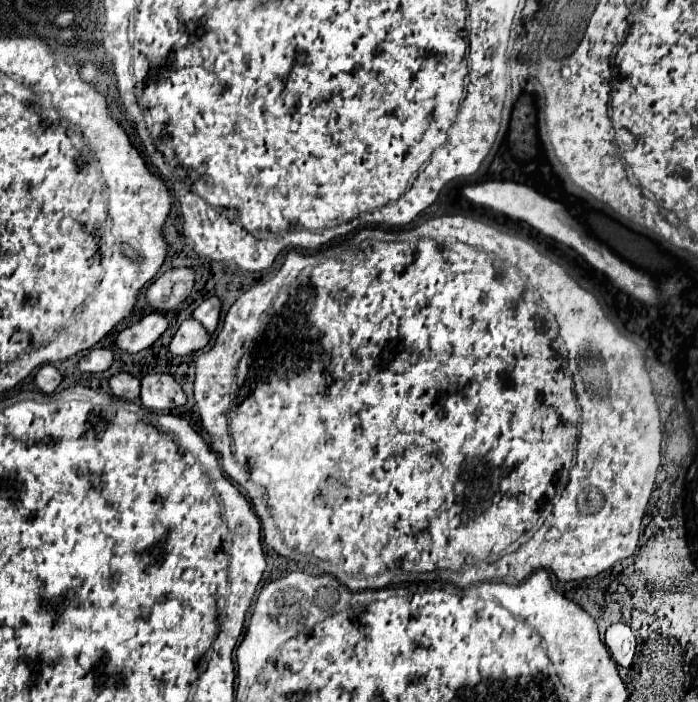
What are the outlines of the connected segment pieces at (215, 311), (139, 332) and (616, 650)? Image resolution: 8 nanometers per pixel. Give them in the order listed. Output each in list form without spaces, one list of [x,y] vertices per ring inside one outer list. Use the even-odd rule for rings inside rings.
[[[209,297],[193,311],[193,317],[199,323],[203,323],[203,327],[209,333],[213,333],[219,325],[219,313],[221,313],[221,299],[219,297]]]
[[[149,313],[139,323],[123,329],[115,345],[127,353],[139,353],[147,347],[151,347],[167,329],[167,319],[161,313]]]
[[[625,623],[611,625],[605,633],[605,645],[617,665],[621,665],[625,669],[631,667],[635,649],[637,649],[637,639],[629,625],[625,625]]]

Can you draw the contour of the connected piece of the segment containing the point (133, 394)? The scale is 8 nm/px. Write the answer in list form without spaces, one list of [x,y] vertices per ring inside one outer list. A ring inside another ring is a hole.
[[[119,373],[115,375],[111,381],[111,391],[115,397],[119,399],[127,399],[127,401],[135,401],[139,397],[139,387],[141,387],[141,381],[129,373]]]

